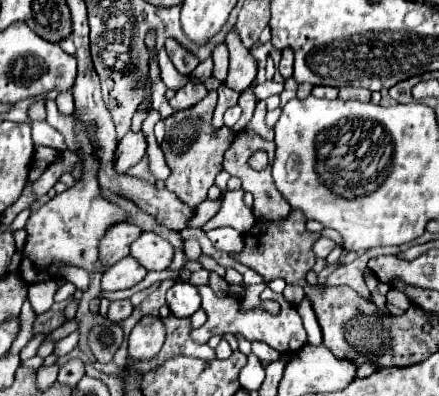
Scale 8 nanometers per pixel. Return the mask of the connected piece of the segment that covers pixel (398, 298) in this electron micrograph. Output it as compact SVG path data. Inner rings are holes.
M390 289L388 295L386 295L386 299L388 299L388 303L392 303L394 307L400 307L400 309L404 309L404 311L412 305L410 299L406 297L406 293L402 293L402 291L398 291L398 289Z

